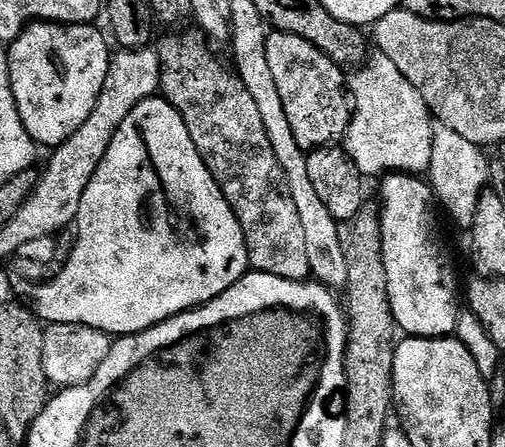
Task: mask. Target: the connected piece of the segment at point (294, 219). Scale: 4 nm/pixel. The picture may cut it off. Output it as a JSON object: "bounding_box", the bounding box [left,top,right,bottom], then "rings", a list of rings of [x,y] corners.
{"bounding_box":[157,29,312,282],"rings":[[[184,29],[182,32],[171,32],[163,43],[157,46],[159,52],[159,59],[163,68],[161,70],[161,80],[159,85],[161,87],[162,97],[167,99],[169,104],[173,104],[177,108],[177,112],[185,120],[185,124],[191,133],[193,144],[197,144],[197,148],[201,152],[201,156],[205,160],[205,164],[211,169],[211,175],[219,181],[219,186],[223,189],[223,194],[229,200],[229,204],[235,209],[235,214],[239,218],[240,224],[243,226],[247,236],[247,251],[249,253],[249,262],[258,273],[272,274],[277,276],[284,282],[302,282],[312,277],[311,264],[309,262],[309,248],[306,247],[305,242],[305,228],[301,222],[301,216],[297,210],[297,204],[291,195],[291,189],[288,186],[284,170],[279,166],[279,160],[271,147],[270,137],[267,135],[265,128],[265,120],[261,116],[261,108],[257,104],[257,100],[253,98],[251,93],[247,90],[242,79],[239,78],[238,73],[234,69],[231,70],[210,50],[212,47],[209,45],[208,39],[204,37],[198,29],[193,30]]]}

